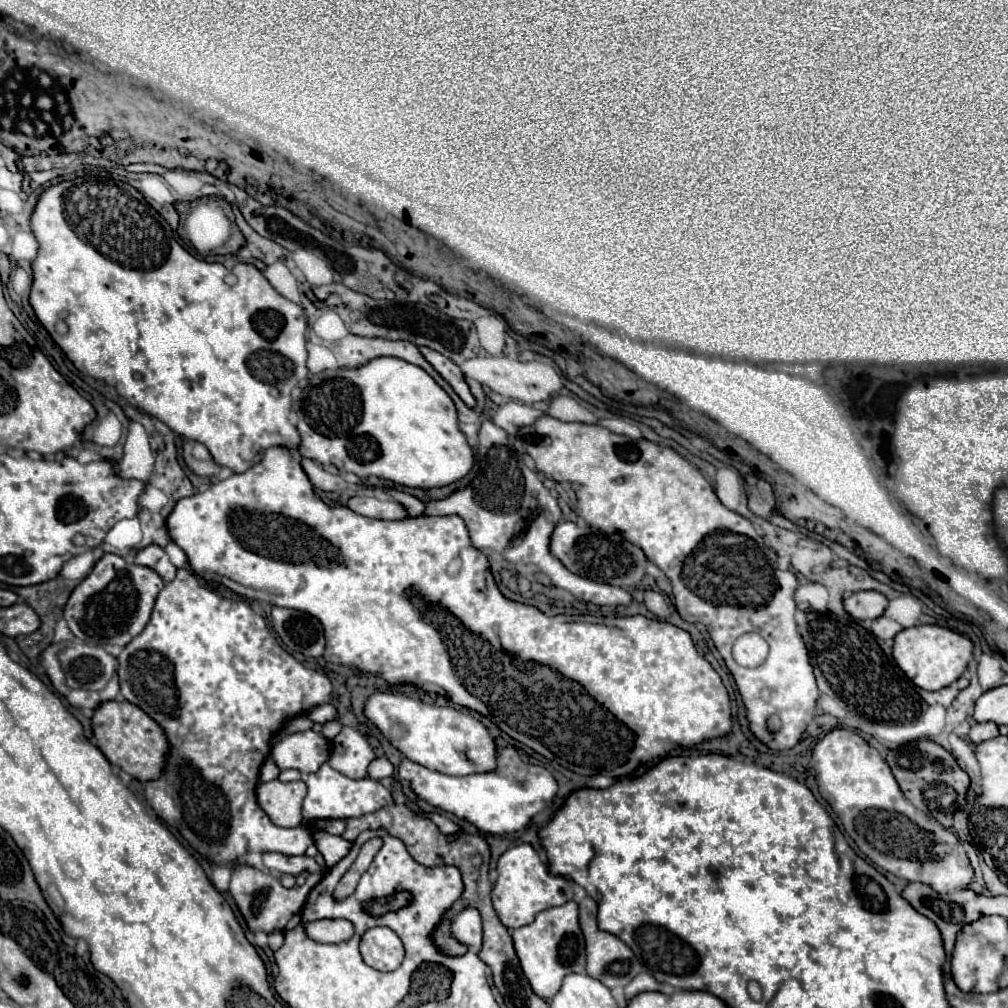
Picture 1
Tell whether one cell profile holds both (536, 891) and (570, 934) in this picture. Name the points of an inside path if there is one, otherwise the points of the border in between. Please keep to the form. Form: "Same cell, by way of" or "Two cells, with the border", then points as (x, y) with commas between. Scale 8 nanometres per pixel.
Two cells, with the border (510, 931), (524, 927), (524, 925), (529, 925), (534, 921), (538, 913), (550, 909), (550, 907), (564, 905), (564, 903), (575, 899)

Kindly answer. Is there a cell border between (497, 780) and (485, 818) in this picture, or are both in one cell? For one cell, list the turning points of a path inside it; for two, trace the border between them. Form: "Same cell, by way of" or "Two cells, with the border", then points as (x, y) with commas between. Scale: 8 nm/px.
Same cell, by way of (495, 806), (484, 817)

